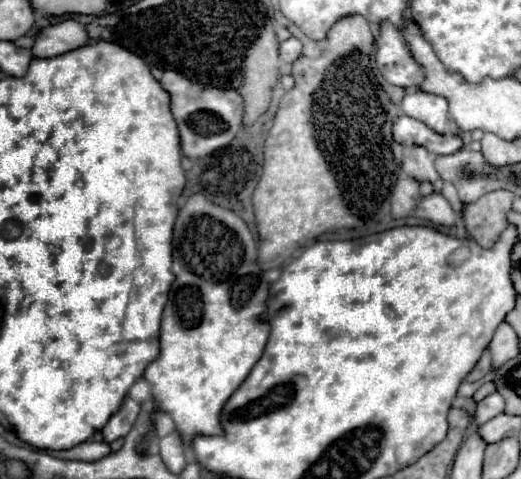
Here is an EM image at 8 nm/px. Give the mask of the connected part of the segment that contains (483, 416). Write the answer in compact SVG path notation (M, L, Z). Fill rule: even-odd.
M491 393L483 401L479 401L477 411L475 411L475 421L477 425L483 425L503 411L505 411L505 399L499 393Z

